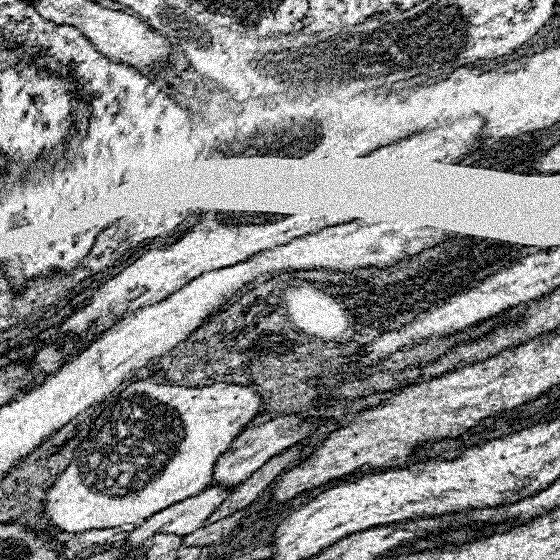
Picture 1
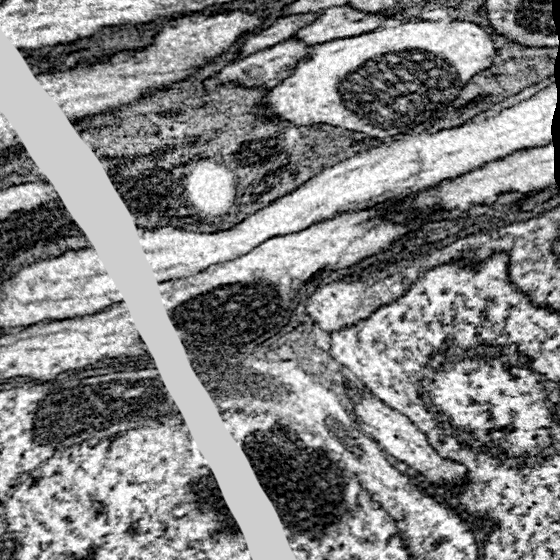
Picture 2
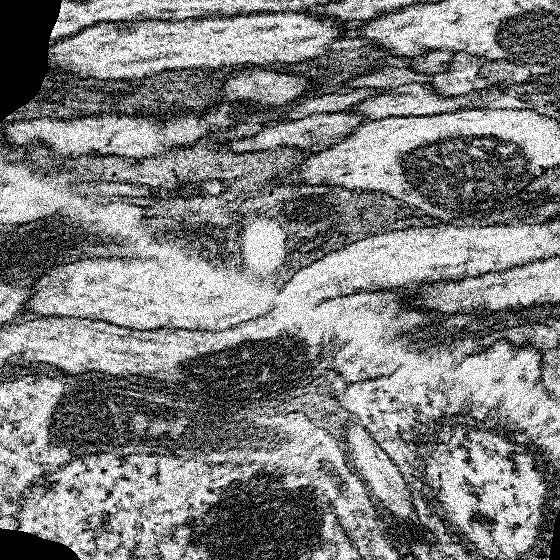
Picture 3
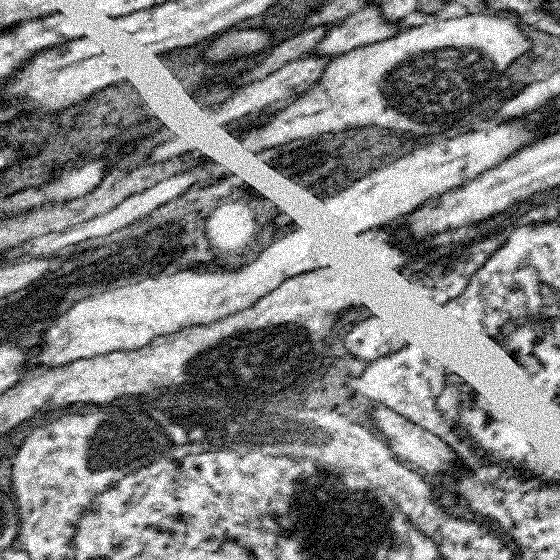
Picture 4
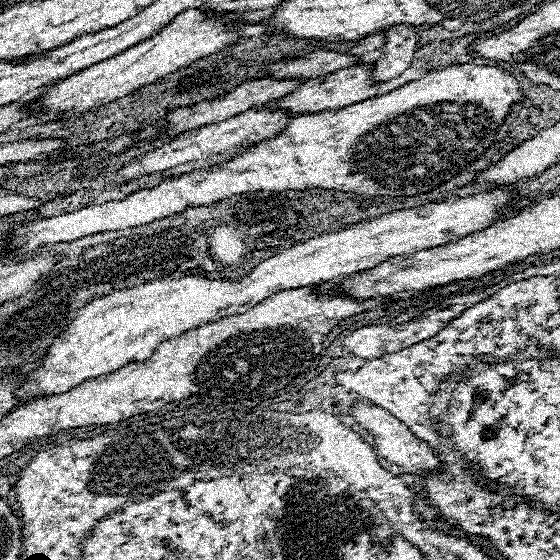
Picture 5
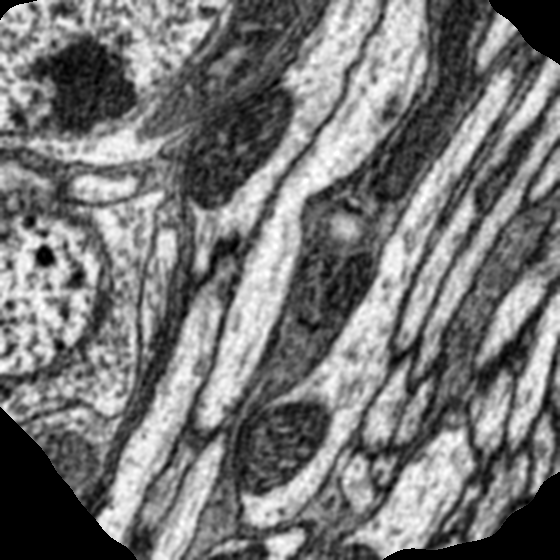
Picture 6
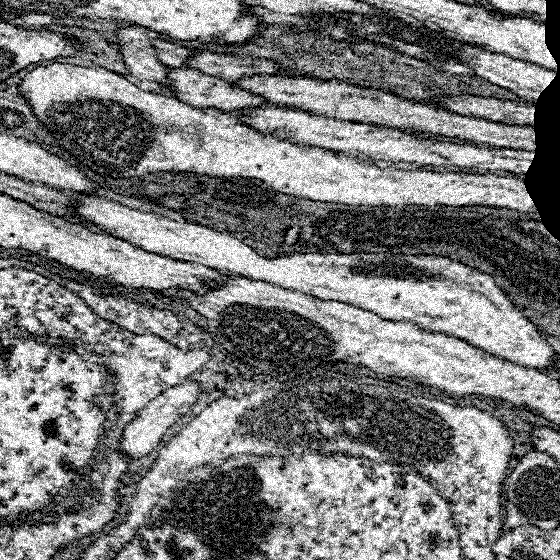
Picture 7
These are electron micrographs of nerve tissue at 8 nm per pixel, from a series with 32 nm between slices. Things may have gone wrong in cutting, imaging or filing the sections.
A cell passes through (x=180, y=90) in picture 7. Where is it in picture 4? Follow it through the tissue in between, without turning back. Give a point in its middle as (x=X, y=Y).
(x=364, y=27)

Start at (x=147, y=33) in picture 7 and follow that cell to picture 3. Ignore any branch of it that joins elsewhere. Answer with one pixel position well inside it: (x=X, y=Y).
(x=457, y=80)

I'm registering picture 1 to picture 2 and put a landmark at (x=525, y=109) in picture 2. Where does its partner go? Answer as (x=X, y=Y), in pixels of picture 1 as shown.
(x=14, y=446)

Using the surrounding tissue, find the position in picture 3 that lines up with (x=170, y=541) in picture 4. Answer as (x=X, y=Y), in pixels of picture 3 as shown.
(x=93, y=539)

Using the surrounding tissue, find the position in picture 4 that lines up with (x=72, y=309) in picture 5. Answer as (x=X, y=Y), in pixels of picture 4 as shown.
(x=61, y=302)

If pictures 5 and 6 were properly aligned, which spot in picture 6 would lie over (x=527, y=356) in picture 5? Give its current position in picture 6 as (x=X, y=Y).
(x=72, y=344)

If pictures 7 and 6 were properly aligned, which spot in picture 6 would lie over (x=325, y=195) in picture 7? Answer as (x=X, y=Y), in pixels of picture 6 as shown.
(x=404, y=215)

